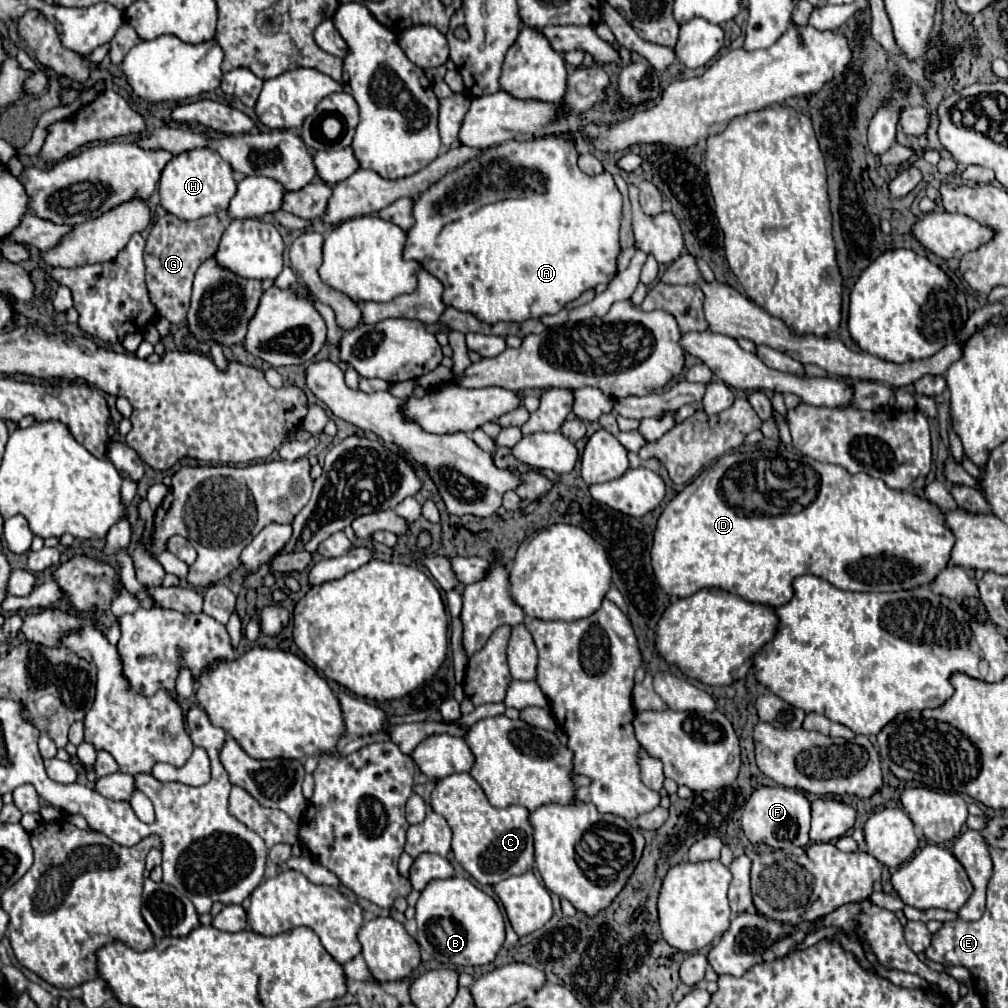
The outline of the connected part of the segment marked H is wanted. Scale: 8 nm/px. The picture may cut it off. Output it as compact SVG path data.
M194 148L190 152L174 156L164 166L160 174L158 192L160 192L160 206L166 212L182 220L198 220L218 210L226 210L228 202L236 194L236 182L230 164L224 162L218 152L208 148Z

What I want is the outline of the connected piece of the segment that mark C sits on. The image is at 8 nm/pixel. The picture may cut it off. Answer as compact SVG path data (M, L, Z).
M452 774L436 782L432 790L430 806L436 814L444 816L448 826L454 832L452 838L452 852L456 862L480 884L498 884L510 876L524 874L534 864L534 842L532 842L532 826L530 826L530 812L522 806L508 806L508 808L494 808L490 806L484 790L470 774Z

